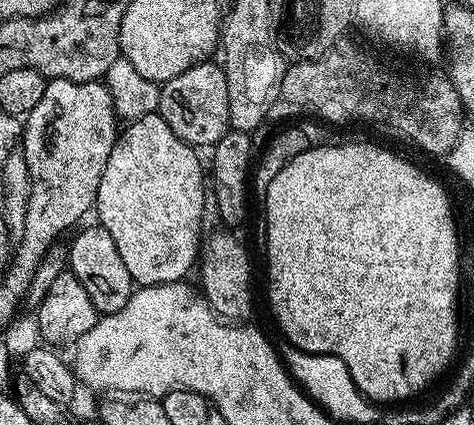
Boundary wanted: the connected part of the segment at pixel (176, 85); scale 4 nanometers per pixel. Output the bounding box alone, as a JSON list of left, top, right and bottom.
[158,62,231,146]

